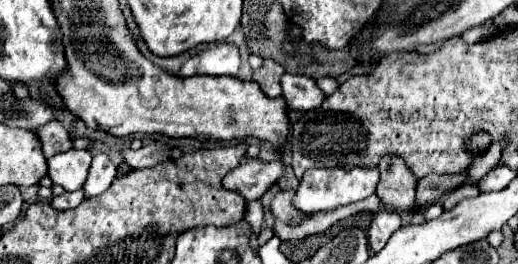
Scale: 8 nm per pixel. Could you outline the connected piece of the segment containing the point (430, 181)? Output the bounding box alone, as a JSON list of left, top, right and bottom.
[417,171,467,209]

